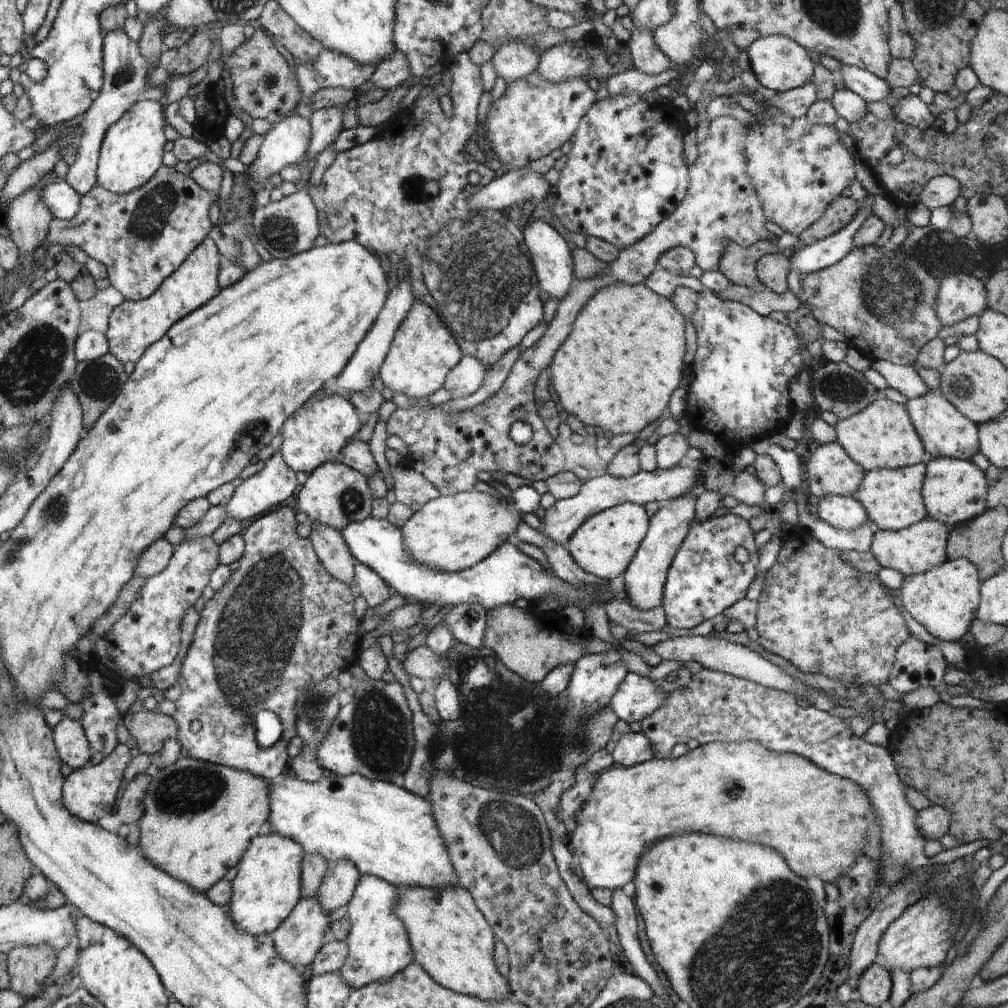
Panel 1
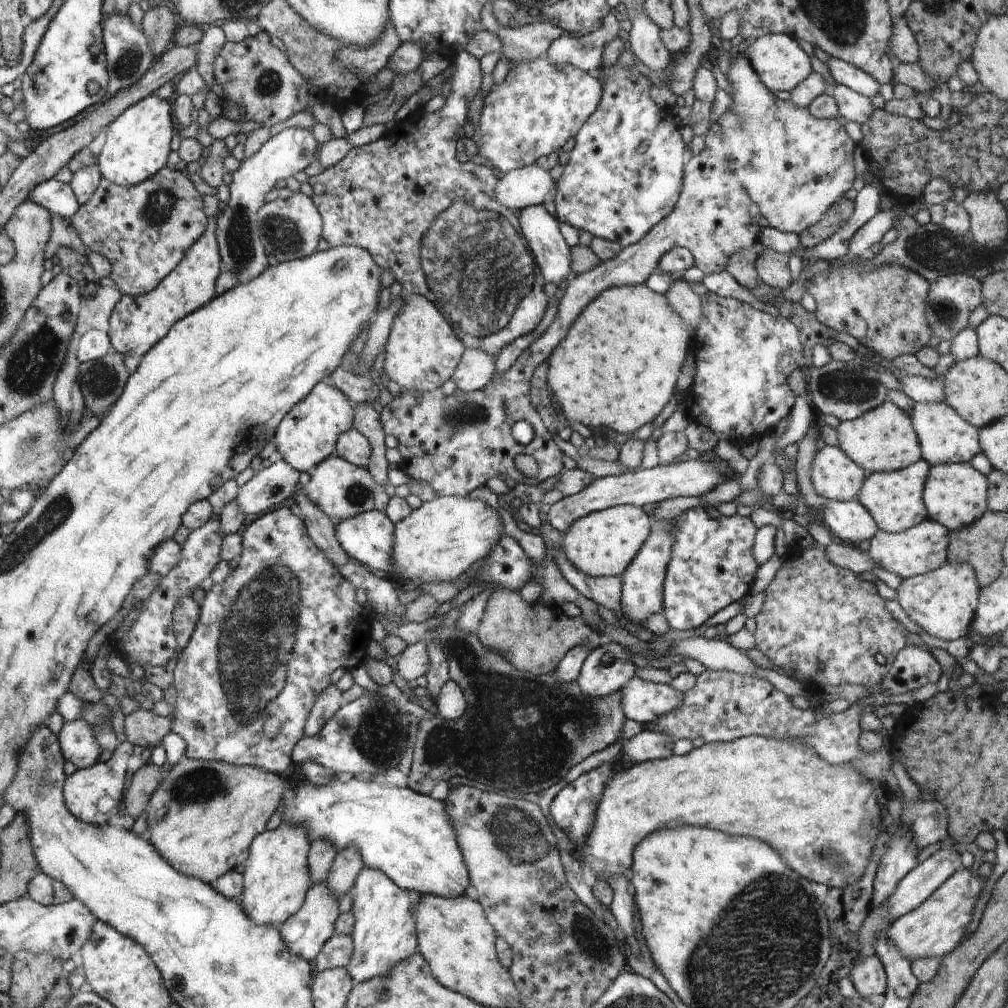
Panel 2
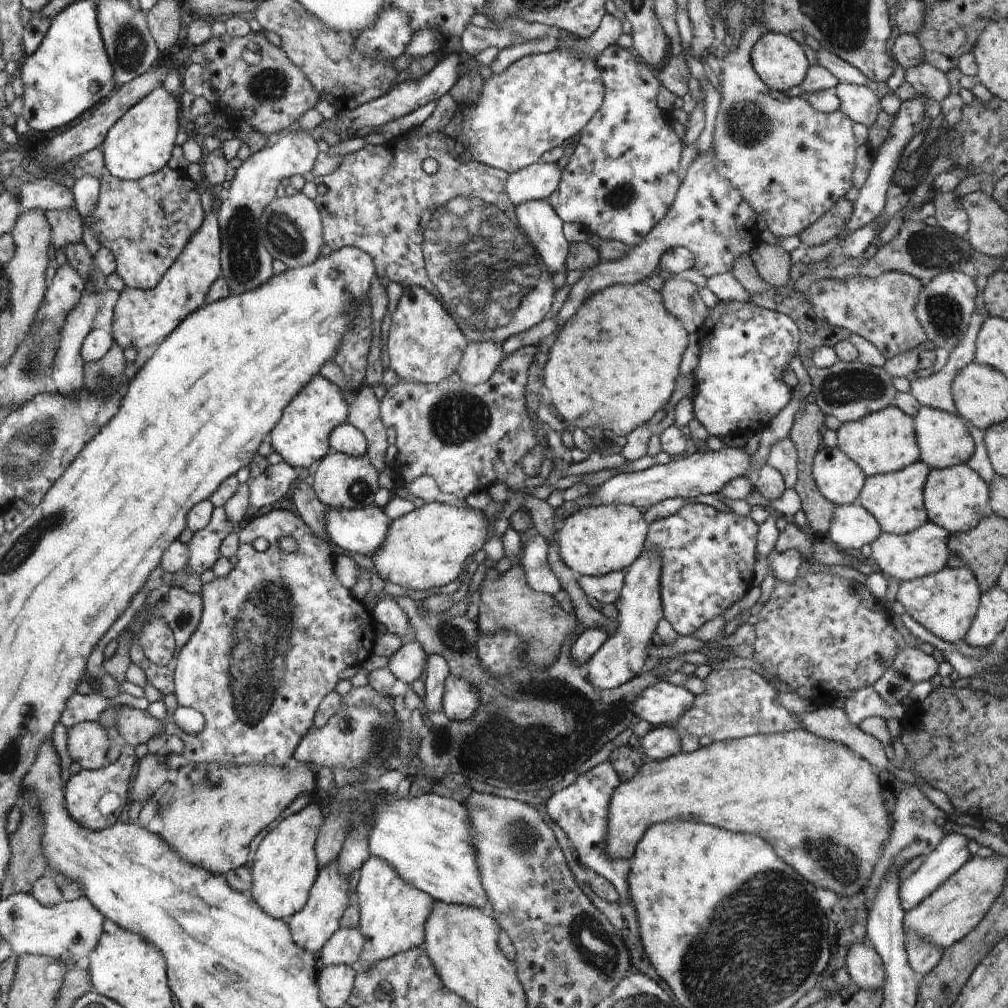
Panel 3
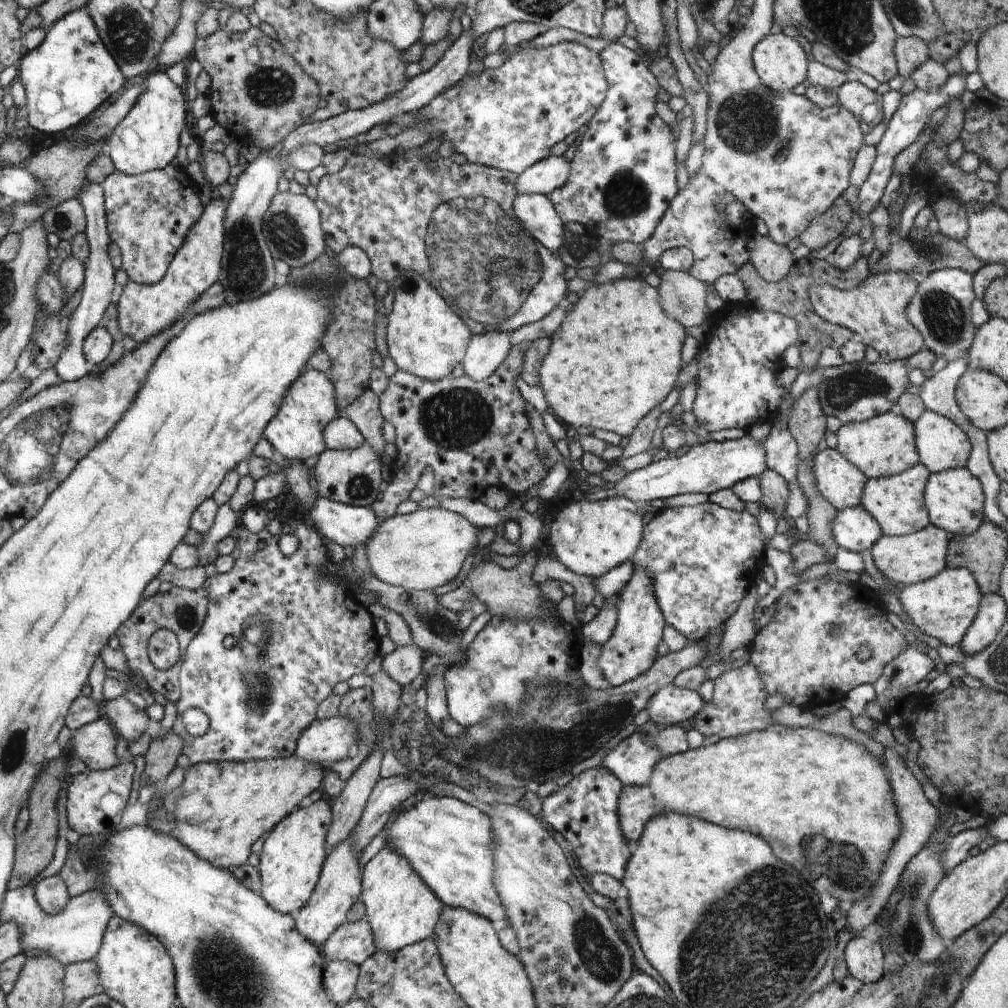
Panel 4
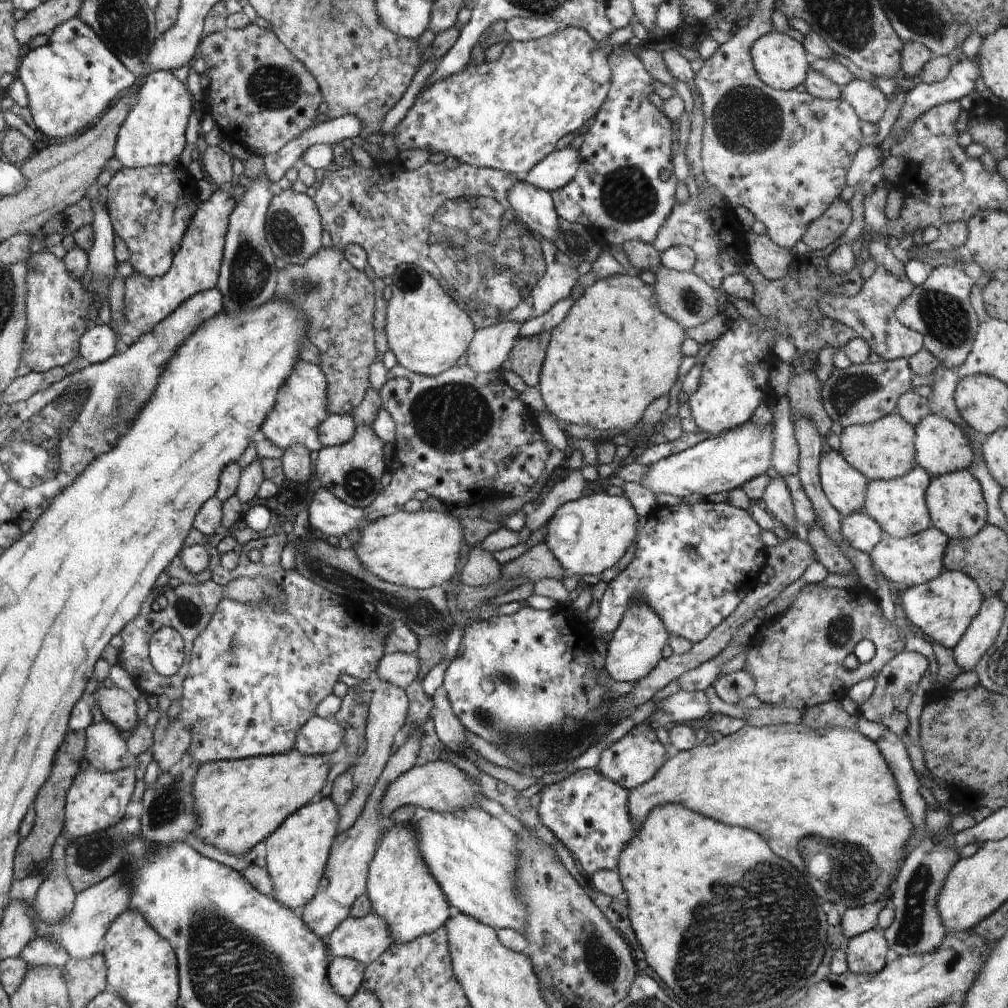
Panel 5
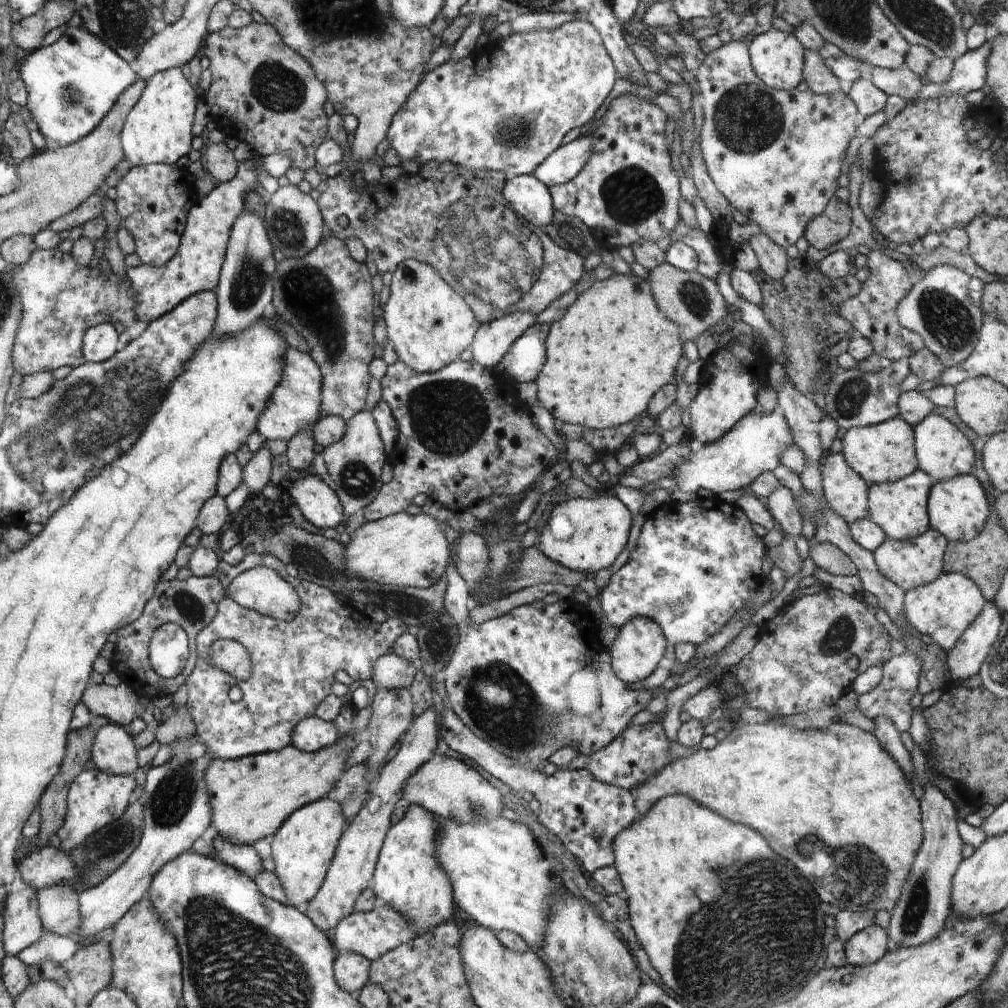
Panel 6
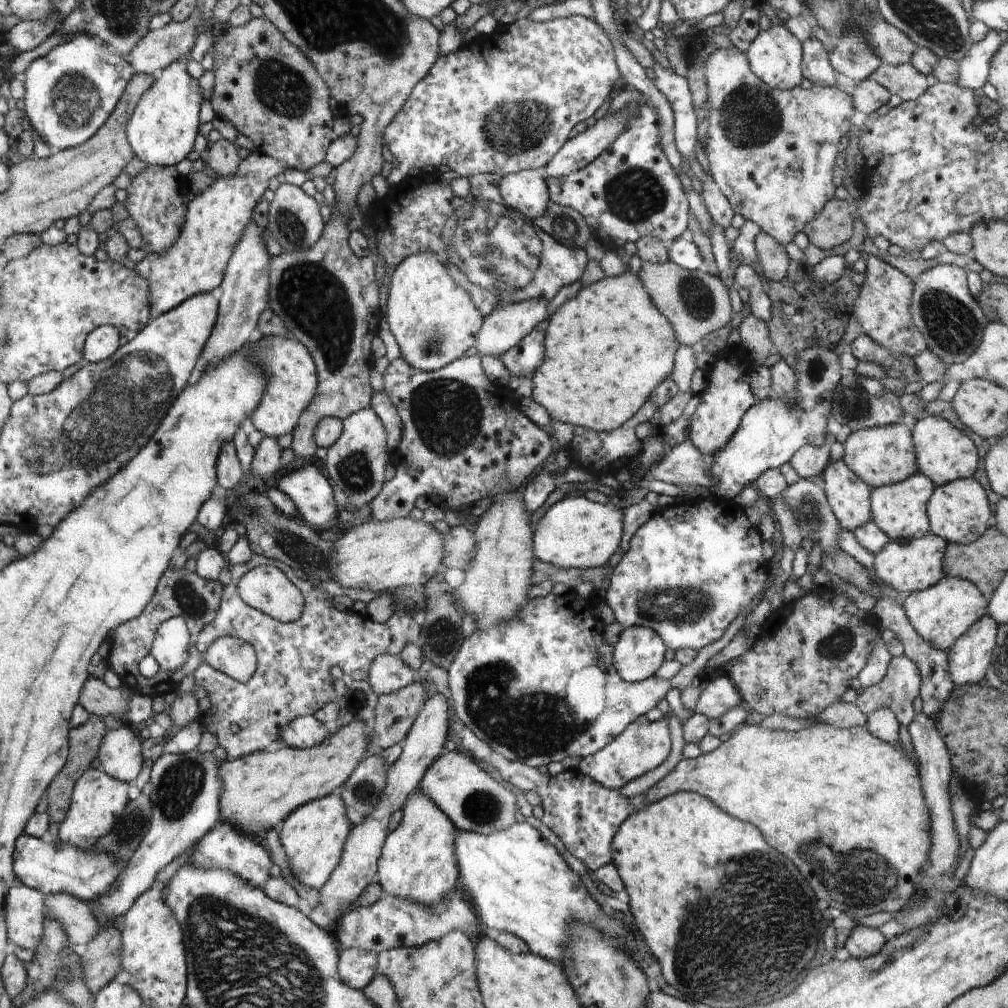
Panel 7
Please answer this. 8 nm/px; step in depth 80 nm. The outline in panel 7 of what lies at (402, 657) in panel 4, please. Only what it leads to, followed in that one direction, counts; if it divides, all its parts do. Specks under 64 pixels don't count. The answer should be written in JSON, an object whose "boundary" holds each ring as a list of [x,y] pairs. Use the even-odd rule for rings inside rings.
{"boundary":[[[385,654],[375,658],[367,680],[377,696],[387,695],[417,679],[417,674],[399,655]]]}

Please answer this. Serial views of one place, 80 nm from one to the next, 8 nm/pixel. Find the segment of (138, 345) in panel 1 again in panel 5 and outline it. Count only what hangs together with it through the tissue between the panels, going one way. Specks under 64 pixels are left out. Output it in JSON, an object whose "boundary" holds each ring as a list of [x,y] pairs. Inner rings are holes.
{"boundary":[[[216,188],[207,201],[200,203],[200,214],[188,230],[184,239],[184,250],[176,253],[176,262],[172,261],[172,270],[159,277],[148,278],[142,273],[133,273],[125,280],[125,297],[123,313],[126,322],[144,333],[150,332],[156,325],[170,317],[183,302],[194,297],[196,293],[216,288],[219,282],[219,270],[223,264],[226,248],[227,230],[230,228],[230,216],[238,202],[230,190]]]}

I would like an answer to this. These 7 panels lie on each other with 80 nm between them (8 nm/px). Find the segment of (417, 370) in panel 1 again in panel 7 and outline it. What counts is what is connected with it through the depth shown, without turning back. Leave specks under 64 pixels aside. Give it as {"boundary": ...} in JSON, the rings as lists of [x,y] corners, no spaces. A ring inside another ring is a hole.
{"boundary":[[[434,251],[408,257],[399,266],[392,268],[389,286],[388,310],[383,321],[401,350],[401,357],[412,367],[424,372],[434,372],[463,356],[468,348],[476,347],[479,330],[485,320],[484,314],[475,305],[469,292],[452,278],[450,264],[439,258]]]}

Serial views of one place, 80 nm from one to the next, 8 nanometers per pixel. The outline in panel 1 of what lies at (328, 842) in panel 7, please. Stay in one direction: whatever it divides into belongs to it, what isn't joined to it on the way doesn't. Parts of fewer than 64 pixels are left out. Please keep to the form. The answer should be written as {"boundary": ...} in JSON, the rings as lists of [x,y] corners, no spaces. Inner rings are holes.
{"boundary":[[[278,833],[260,835],[243,854],[236,877],[231,880],[231,917],[240,930],[253,935],[272,933],[294,912],[303,898],[302,866],[305,848]]]}

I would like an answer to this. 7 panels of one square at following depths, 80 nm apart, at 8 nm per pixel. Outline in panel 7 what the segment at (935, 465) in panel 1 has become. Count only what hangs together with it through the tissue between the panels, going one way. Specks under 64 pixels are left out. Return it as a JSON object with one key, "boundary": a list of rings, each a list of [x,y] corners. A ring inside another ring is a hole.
{"boundary":[[[974,477],[958,479],[942,486],[937,486],[929,498],[927,515],[931,531],[948,543],[967,545],[980,538],[989,527],[992,510],[988,504],[986,492]]]}

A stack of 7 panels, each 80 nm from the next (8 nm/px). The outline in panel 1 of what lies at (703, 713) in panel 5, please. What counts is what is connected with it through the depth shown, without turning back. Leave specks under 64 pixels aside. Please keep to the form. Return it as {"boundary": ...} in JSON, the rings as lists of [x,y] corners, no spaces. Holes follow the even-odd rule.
{"boundary":[[[629,672],[610,705],[620,720],[642,722],[664,704],[667,694],[652,679]]]}

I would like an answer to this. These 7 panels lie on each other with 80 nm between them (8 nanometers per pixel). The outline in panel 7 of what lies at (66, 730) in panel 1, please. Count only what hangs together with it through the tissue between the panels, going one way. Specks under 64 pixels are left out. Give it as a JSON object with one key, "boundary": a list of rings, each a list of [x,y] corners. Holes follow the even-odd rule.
{"boundary":[[[131,725],[107,730],[97,756],[100,768],[112,778],[134,782],[143,767],[141,744],[142,739]]]}

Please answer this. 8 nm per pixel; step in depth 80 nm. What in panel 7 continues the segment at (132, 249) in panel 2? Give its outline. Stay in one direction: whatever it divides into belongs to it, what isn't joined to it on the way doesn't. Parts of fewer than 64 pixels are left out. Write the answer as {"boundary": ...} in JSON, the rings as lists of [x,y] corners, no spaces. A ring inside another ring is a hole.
{"boundary":[[[150,165],[132,181],[127,191],[128,200],[124,204],[129,215],[139,224],[146,243],[146,254],[166,253],[168,249],[172,249],[185,223],[186,207],[192,198],[186,176],[178,173],[175,165]]]}

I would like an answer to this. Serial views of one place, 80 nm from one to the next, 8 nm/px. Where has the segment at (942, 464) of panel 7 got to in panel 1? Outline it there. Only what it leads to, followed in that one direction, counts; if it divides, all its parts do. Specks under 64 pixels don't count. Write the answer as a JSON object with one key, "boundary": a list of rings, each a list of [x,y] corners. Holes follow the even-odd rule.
{"boundary":[[[935,392],[908,399],[904,405],[910,420],[923,442],[927,457],[948,457],[951,459],[971,460],[979,455],[979,432],[976,423],[960,414],[951,402]]]}

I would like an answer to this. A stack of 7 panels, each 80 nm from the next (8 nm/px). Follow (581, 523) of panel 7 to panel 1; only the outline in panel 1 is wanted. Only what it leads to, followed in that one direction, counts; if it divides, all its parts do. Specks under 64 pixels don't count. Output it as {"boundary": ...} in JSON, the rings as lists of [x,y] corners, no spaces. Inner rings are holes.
{"boundary":[[[622,503],[584,521],[565,546],[580,568],[598,578],[614,582],[621,579],[634,560],[639,546],[646,539],[648,529],[648,514],[642,505]]]}

